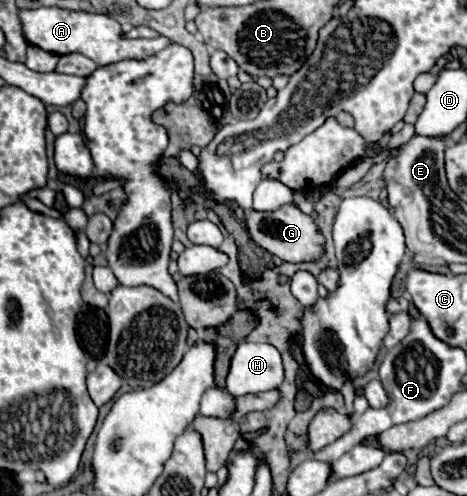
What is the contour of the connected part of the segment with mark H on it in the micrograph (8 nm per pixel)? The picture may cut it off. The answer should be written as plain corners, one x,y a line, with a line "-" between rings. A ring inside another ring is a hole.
242,342
232,356
226,390
234,396
258,394
284,382
284,364
272,344

